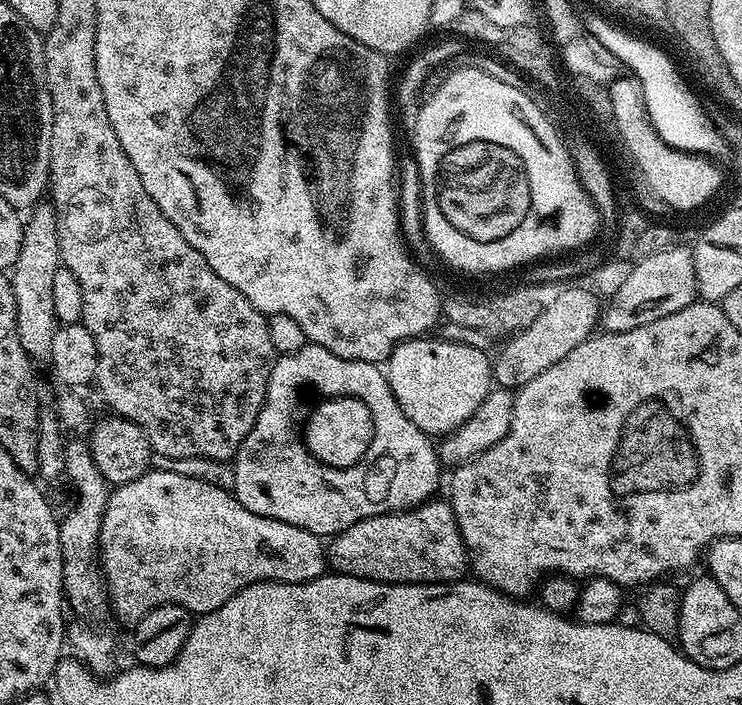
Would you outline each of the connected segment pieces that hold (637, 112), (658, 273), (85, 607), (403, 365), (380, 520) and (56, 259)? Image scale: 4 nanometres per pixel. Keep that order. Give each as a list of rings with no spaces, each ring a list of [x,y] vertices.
[[[631,74],[619,76],[609,86],[609,96],[613,104],[619,143],[624,144],[625,150],[628,151],[627,159],[632,164],[640,160],[640,164],[635,168],[639,173],[648,176],[648,181],[656,187],[656,192],[662,194],[660,197],[662,202],[674,206],[675,210],[677,208],[680,212],[688,212],[692,204],[706,203],[708,196],[719,190],[721,169],[713,161],[695,152],[683,152],[670,146],[658,134],[658,130],[654,130],[650,114],[646,110],[642,86],[636,76]]]
[[[691,247],[668,248],[635,261],[630,274],[621,282],[618,292],[607,297],[600,313],[599,327],[606,332],[634,330],[646,322],[666,318],[666,314],[674,314],[690,306],[698,296],[694,272]]]
[[[69,439],[64,446],[64,476],[72,483],[72,492],[76,495],[76,501],[72,509],[60,520],[60,549],[62,550],[62,578],[64,579],[64,598],[67,607],[76,617],[71,617],[66,628],[66,644],[71,655],[79,660],[89,672],[97,677],[104,678],[113,671],[112,663],[116,660],[116,632],[112,629],[114,616],[110,611],[110,597],[104,579],[104,573],[98,563],[100,554],[100,531],[102,530],[102,518],[106,514],[108,505],[108,493],[110,485],[102,478],[98,466],[92,461],[92,451],[88,449],[83,439]]]
[[[413,338],[397,344],[388,355],[386,375],[394,398],[398,398],[398,406],[402,406],[402,414],[406,414],[406,418],[410,418],[410,422],[414,422],[414,426],[418,426],[418,430],[427,436],[443,438],[462,426],[462,422],[466,422],[466,418],[470,418],[470,414],[482,406],[486,394],[494,386],[493,361],[487,351],[474,346],[460,345],[441,338],[428,339],[432,338]]]
[[[430,499],[404,512],[387,512],[354,522],[354,526],[331,537],[326,548],[327,567],[342,576],[366,578],[383,584],[451,584],[453,580],[465,579],[470,568],[468,551],[451,503],[440,499]]]
[[[41,202],[31,209],[30,215],[24,224],[22,234],[22,250],[18,250],[18,258],[10,269],[10,279],[14,290],[14,302],[16,303],[16,325],[18,326],[18,340],[22,342],[22,350],[33,361],[47,361],[50,354],[50,342],[54,342],[54,334],[58,327],[58,321],[54,314],[54,274],[58,274],[60,269],[60,247],[58,238],[60,237],[60,225],[56,222],[56,209],[51,203]]]

